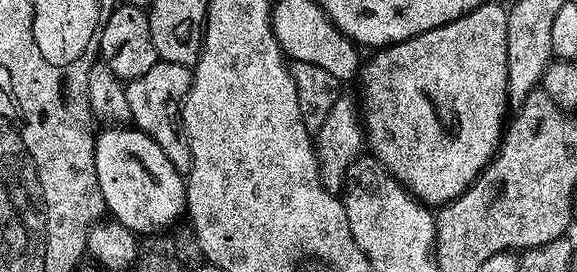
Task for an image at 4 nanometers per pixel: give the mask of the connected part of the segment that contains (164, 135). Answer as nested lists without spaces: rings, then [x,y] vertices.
[[[158,60],[154,66],[147,68],[147,72],[143,72],[143,76],[134,78],[125,86],[125,95],[131,104],[132,125],[157,141],[167,160],[171,160],[173,167],[182,176],[188,175],[193,163],[189,143],[179,129],[179,115],[192,82],[193,72],[190,67]]]

